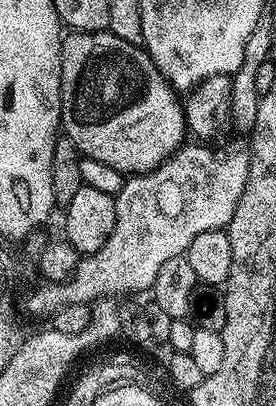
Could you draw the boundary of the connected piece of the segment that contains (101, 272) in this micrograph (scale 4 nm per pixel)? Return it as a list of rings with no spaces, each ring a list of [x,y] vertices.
[[[205,143],[184,144],[183,146],[180,146],[180,149],[177,150],[169,160],[163,161],[153,172],[134,174],[133,176],[126,178],[123,182],[121,191],[114,197],[116,223],[114,224],[112,235],[106,240],[105,246],[101,247],[98,251],[82,256],[79,260],[78,267],[75,269],[75,273],[69,280],[40,284],[41,287],[33,292],[25,303],[28,313],[35,317],[47,317],[47,319],[49,319],[52,318],[57,311],[61,310],[62,307],[73,306],[75,303],[88,305],[111,296],[139,293],[145,290],[148,292],[154,286],[157,272],[161,271],[161,266],[166,260],[184,256],[189,245],[193,243],[193,239],[195,239],[197,235],[201,235],[202,232],[226,228],[233,217],[233,212],[236,210],[237,203],[240,202],[241,194],[245,189],[245,183],[248,182],[249,163],[251,162],[250,150],[246,146],[239,147],[237,145],[233,147],[223,147],[217,151],[211,148],[213,147]]]

